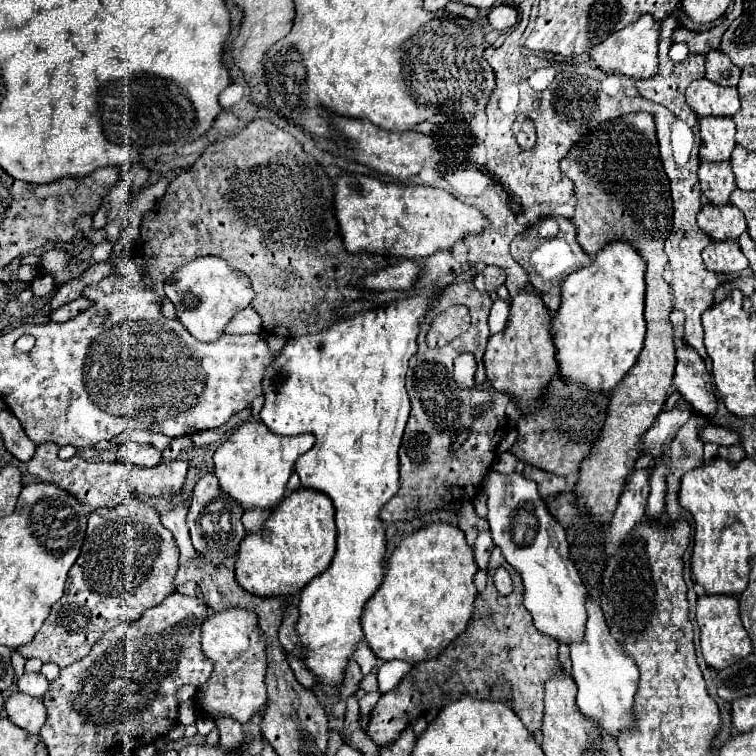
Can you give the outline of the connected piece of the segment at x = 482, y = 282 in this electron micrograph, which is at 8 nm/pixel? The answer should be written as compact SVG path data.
M487 266L483 272L475 274L475 276L471 278L471 282L473 282L473 286L475 286L477 290L481 290L481 292L493 292L493 290L497 290L499 286L505 284L505 274L503 274L503 270L497 268L497 266Z

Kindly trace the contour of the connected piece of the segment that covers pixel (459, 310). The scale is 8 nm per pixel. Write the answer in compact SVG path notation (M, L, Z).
M451 306L449 310L435 316L427 332L427 346L439 348L461 336L469 328L469 310L465 306Z

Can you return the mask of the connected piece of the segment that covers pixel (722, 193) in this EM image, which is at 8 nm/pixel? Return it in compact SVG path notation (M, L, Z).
M701 162L699 182L701 182L701 192L715 206L727 204L731 192L737 188L729 162L713 162L713 164Z

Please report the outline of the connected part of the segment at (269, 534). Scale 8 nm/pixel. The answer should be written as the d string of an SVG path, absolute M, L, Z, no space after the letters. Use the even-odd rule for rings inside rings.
M299 488L271 512L261 532L247 534L243 538L235 562L237 582L255 596L295 596L307 586L309 580L327 570L335 554L335 540L337 528L333 502L317 490Z

